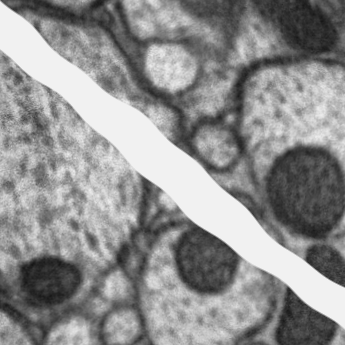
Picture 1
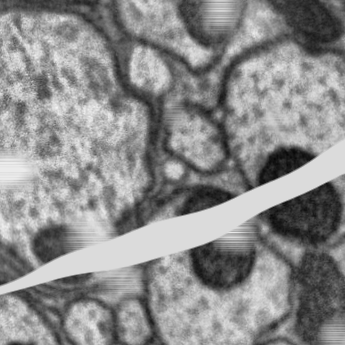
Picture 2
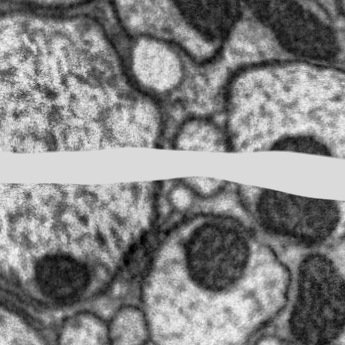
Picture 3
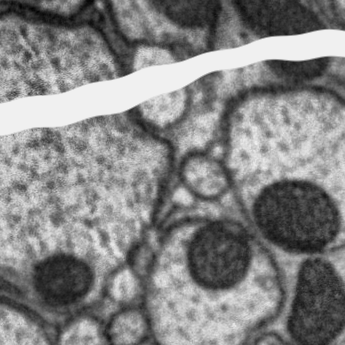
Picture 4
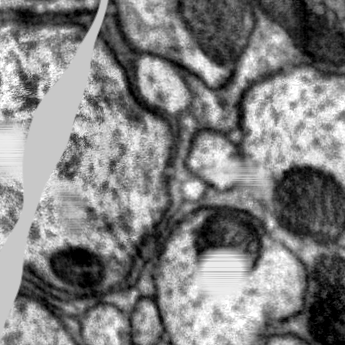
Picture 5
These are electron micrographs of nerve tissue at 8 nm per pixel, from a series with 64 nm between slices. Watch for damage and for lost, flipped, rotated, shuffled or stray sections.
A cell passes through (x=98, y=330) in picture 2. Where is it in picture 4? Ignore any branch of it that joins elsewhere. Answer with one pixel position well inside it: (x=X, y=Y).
(x=82, y=343)

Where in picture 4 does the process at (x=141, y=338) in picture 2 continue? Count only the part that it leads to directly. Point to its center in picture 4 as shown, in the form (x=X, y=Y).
(x=129, y=328)

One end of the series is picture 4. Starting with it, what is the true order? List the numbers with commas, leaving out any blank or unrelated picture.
4, 1, 3, 5, 2

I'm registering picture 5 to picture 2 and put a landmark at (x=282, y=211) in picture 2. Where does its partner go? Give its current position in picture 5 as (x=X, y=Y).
(x=290, y=207)

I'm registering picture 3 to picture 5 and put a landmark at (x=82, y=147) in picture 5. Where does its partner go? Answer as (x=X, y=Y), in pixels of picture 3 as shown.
(x=68, y=120)

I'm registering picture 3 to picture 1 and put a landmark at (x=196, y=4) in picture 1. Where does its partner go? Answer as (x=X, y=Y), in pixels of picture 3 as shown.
(x=182, y=4)

